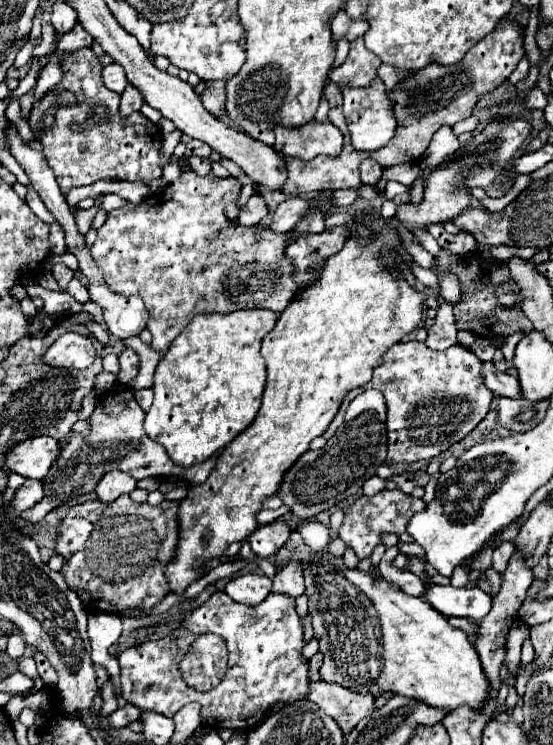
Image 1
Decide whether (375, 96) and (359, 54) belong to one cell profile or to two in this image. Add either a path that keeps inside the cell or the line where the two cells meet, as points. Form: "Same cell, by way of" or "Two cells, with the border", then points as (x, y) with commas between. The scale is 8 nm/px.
Two cells, with the border (342, 91), (345, 91), (347, 87), (368, 88), (368, 86), (371, 86), (377, 79), (379, 79)

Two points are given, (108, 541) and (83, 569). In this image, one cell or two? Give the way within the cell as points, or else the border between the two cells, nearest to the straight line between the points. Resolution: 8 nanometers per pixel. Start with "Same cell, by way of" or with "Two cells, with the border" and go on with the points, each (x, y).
Same cell, by way of (93, 555)

